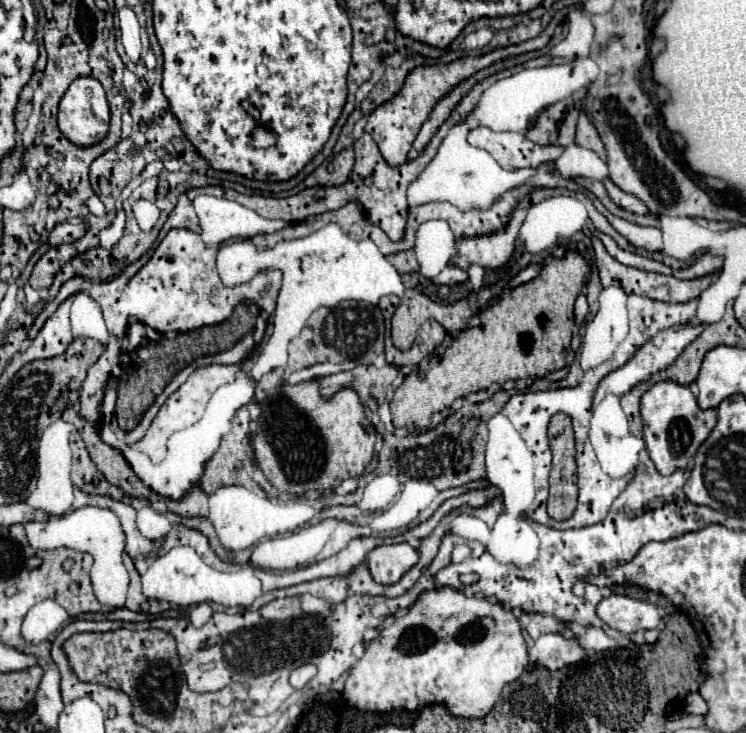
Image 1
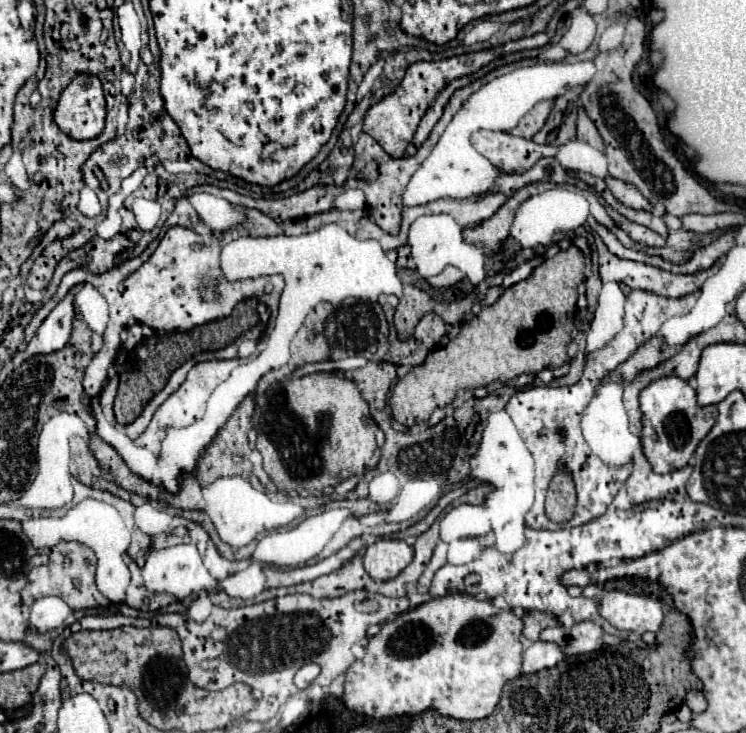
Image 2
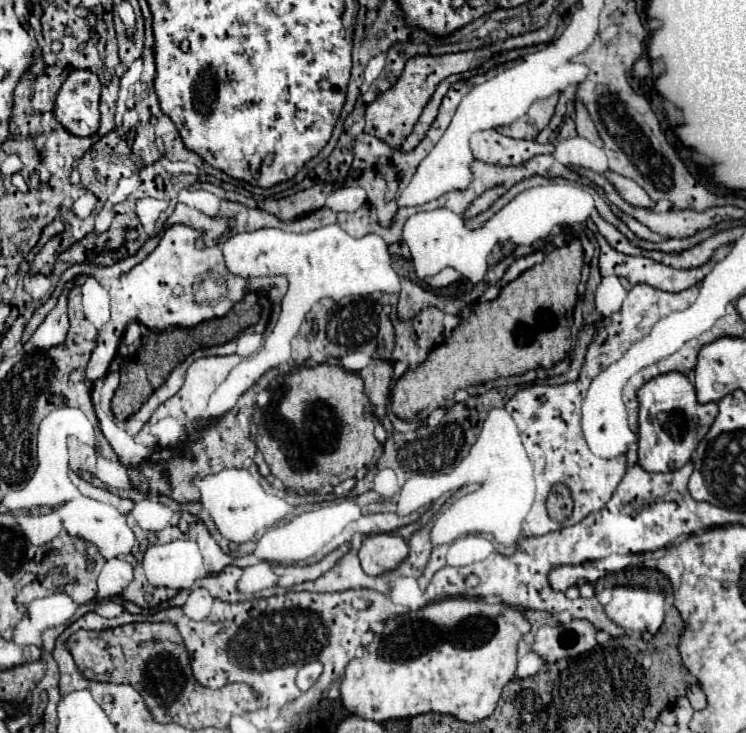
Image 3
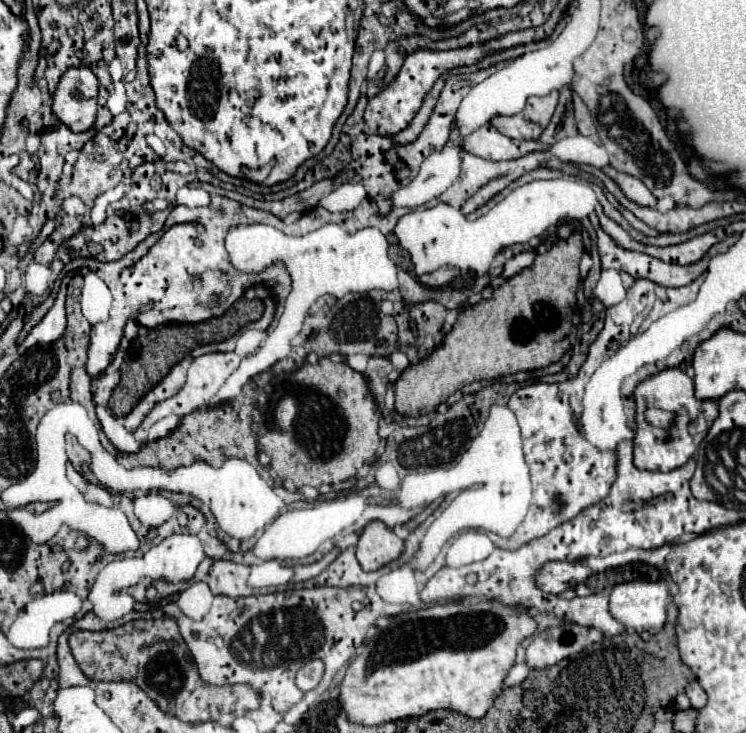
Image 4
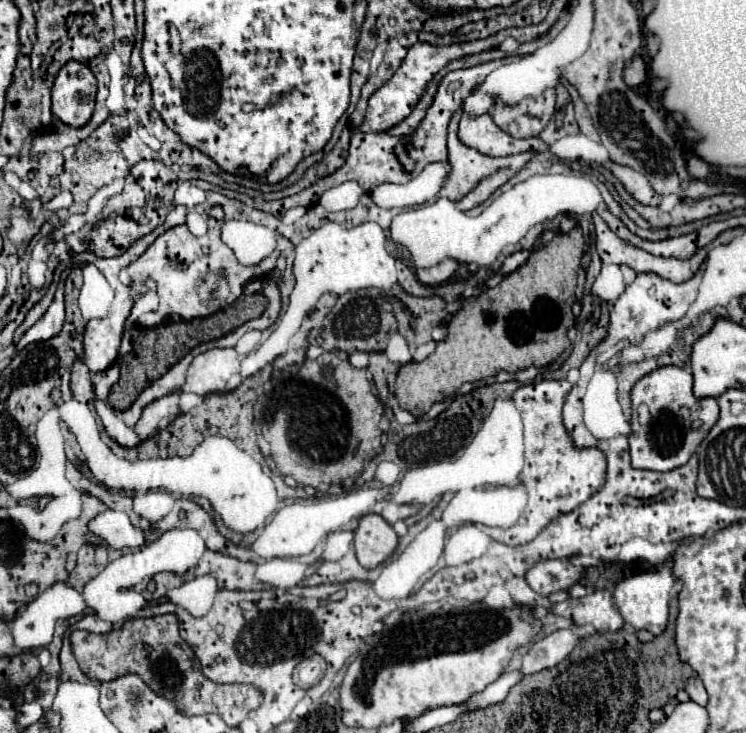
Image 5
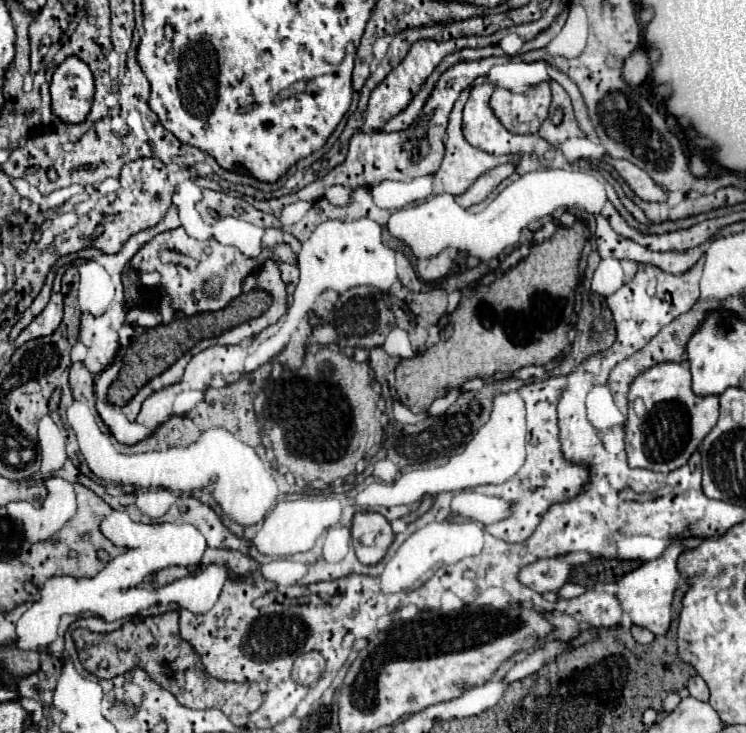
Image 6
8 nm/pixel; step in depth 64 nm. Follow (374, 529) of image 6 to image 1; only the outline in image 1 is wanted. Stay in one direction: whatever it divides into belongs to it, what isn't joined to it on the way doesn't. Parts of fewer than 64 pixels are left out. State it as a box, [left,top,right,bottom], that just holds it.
[368,544,418,584]

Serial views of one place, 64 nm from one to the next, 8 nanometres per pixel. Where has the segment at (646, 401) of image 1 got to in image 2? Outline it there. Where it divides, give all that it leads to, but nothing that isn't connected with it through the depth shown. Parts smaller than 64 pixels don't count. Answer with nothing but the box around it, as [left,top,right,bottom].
[640,376,718,474]

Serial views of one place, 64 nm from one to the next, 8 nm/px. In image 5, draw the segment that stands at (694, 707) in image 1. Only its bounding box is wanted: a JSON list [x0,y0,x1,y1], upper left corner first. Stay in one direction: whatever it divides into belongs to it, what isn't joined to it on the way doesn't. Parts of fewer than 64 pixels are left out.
[686,678,708,706]

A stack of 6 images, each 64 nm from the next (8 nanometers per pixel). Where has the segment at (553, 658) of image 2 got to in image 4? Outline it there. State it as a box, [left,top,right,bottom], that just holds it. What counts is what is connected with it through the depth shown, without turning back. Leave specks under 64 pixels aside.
[504,662,532,686]

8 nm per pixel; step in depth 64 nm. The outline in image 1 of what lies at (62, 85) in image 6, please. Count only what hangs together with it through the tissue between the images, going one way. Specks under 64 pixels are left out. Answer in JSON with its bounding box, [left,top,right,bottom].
[58,76,110,148]

